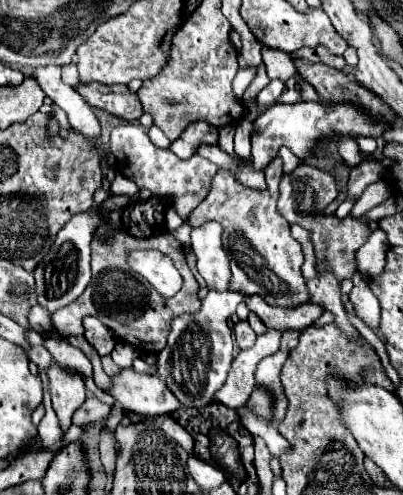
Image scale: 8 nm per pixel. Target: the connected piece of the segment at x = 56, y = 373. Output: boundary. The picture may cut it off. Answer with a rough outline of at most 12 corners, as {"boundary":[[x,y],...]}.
{"boundary":[[52,361],[46,369],[62,431],[86,401],[80,373]]}

